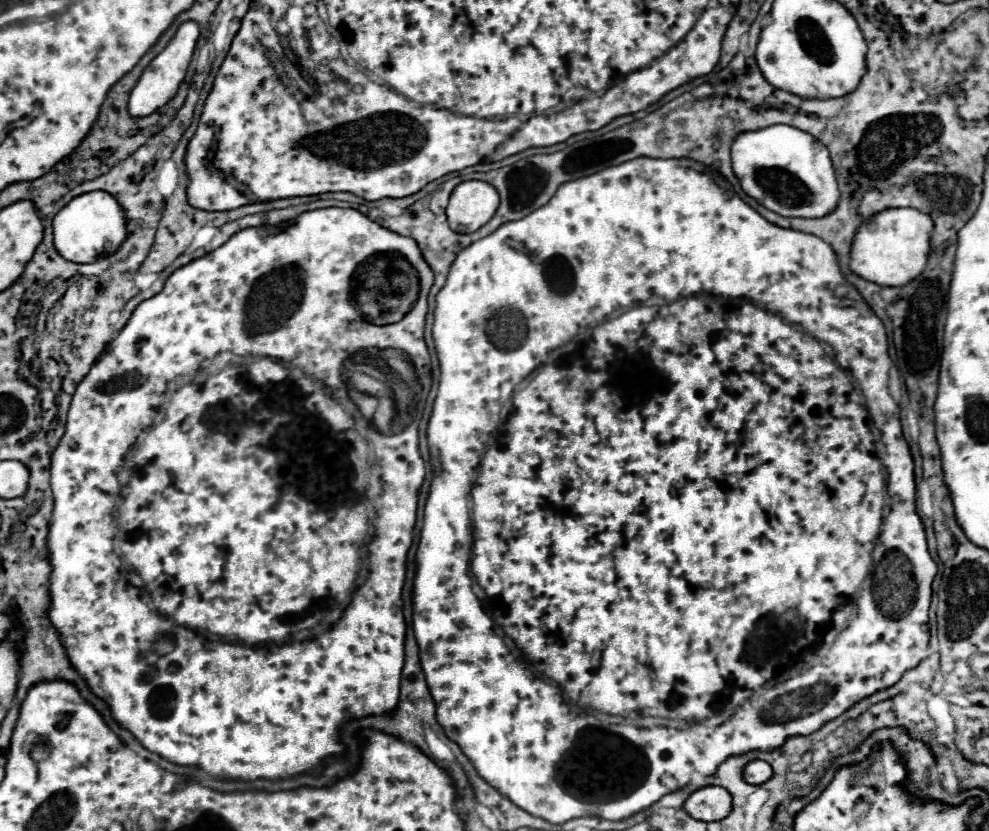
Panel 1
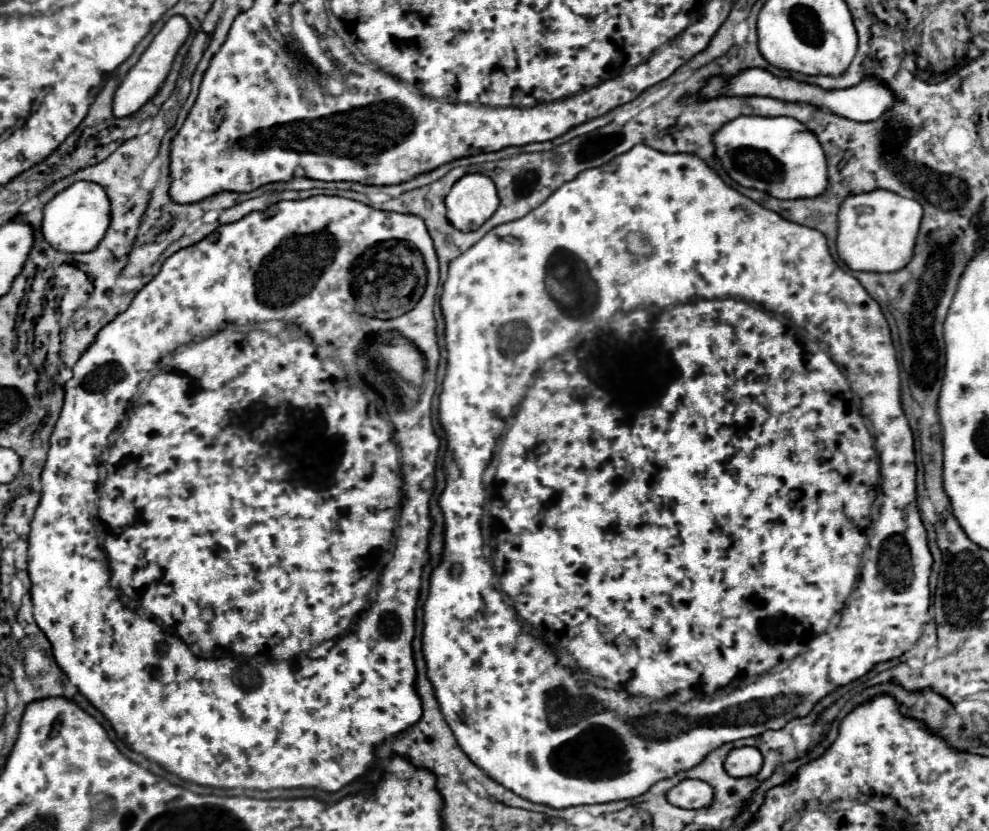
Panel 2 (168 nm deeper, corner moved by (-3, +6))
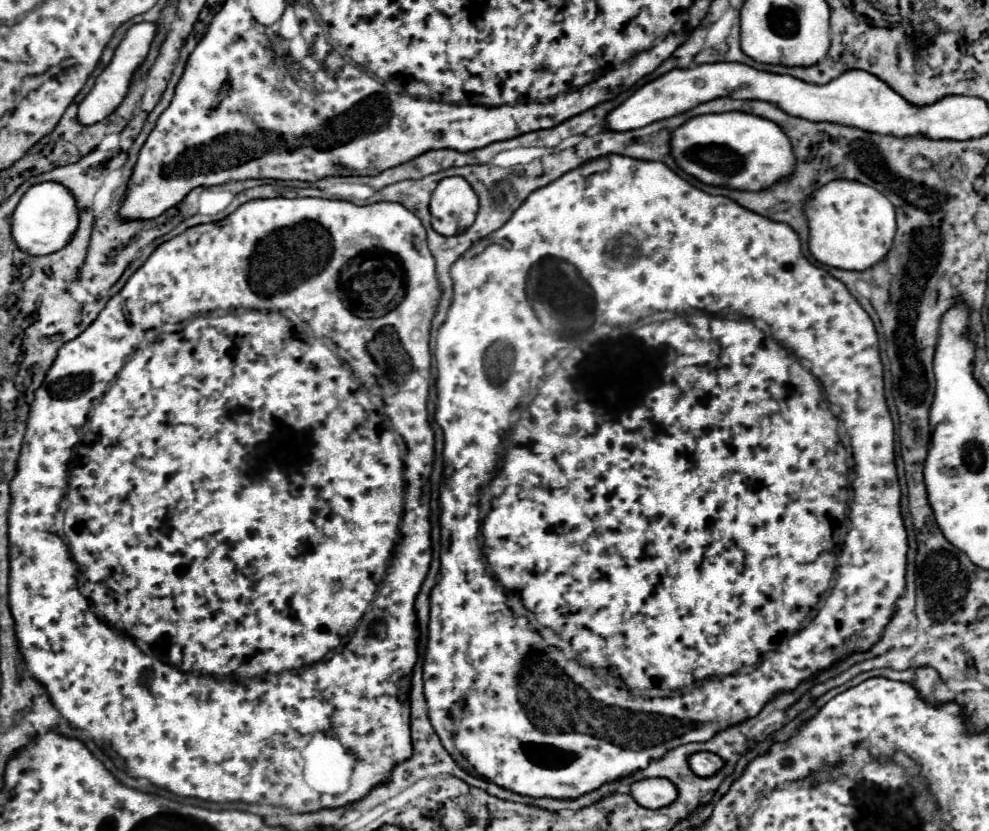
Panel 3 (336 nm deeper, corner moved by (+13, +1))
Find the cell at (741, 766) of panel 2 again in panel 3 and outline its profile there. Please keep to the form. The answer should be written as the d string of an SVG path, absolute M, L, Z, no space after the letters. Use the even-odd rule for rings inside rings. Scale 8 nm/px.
M704 751L704 753L690 755L688 765L698 777L712 777L716 771L720 771L720 767L724 767L724 759Z

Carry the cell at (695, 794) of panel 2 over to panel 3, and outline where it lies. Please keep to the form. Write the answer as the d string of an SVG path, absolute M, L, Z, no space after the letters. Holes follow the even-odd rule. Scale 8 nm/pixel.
M644 779L630 787L630 795L646 809L662 809L676 801L676 787L668 779Z

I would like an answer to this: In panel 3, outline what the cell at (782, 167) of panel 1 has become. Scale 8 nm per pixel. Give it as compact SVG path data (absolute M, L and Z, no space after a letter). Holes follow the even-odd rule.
M730 111L730 113L716 113L716 115L698 115L688 119L682 127L678 127L672 133L672 157L676 163L688 173L700 179L706 185L716 187L730 187L740 191L762 191L778 183L780 179L792 175L792 167L796 167L796 157L792 151L790 139L784 135L784 131L762 117Z

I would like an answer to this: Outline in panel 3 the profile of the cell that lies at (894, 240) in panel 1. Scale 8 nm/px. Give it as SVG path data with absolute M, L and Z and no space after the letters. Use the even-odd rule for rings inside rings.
M830 181L806 201L810 227L810 253L822 265L866 271L878 265L890 251L896 233L894 205L876 189L858 181Z

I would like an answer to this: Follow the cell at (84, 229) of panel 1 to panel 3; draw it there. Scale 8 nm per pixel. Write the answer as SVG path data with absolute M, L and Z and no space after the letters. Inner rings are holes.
M38 183L32 185L26 195L20 199L12 215L12 237L16 245L28 255L50 255L60 247L66 247L72 241L72 235L78 227L76 199L60 183Z

